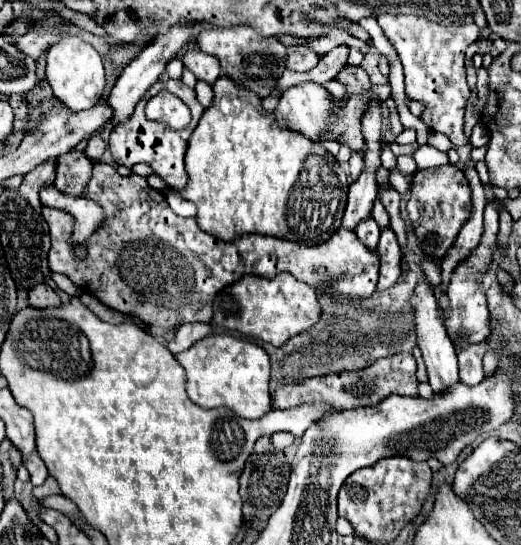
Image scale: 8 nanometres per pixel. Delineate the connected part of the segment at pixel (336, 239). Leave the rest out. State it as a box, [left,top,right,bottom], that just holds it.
[43,103,381,331]

